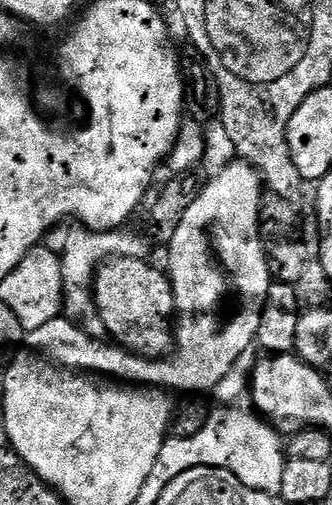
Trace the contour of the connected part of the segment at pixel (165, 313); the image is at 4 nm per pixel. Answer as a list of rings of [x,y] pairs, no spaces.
[[[112,256],[104,260],[93,281],[95,311],[99,313],[106,335],[116,345],[126,345],[140,356],[163,358],[173,348],[175,292],[168,273],[147,262],[137,256]]]

